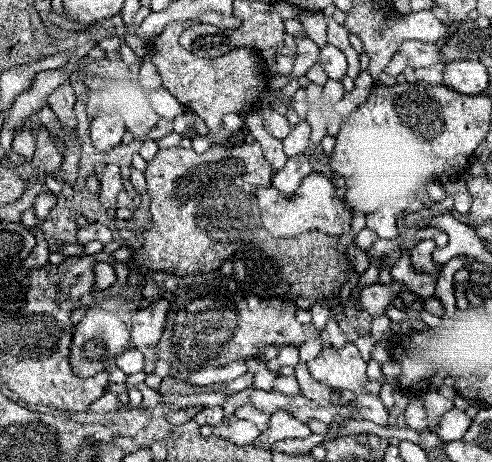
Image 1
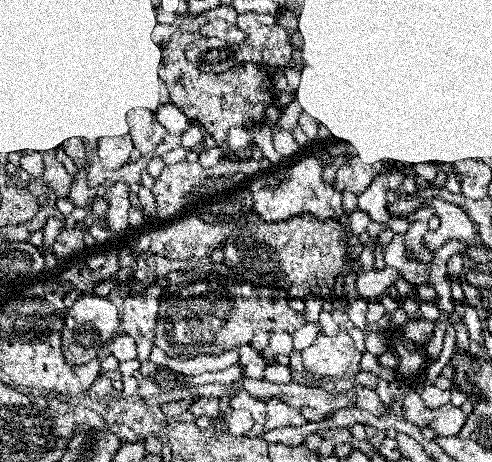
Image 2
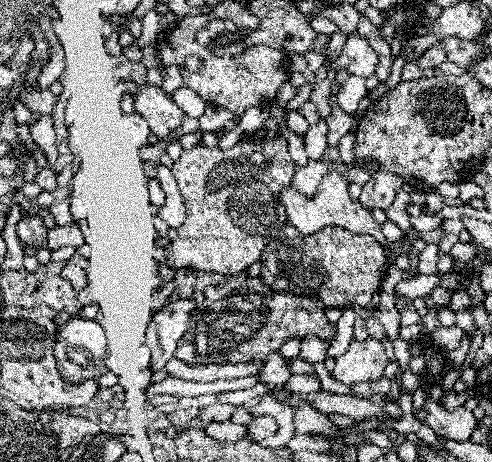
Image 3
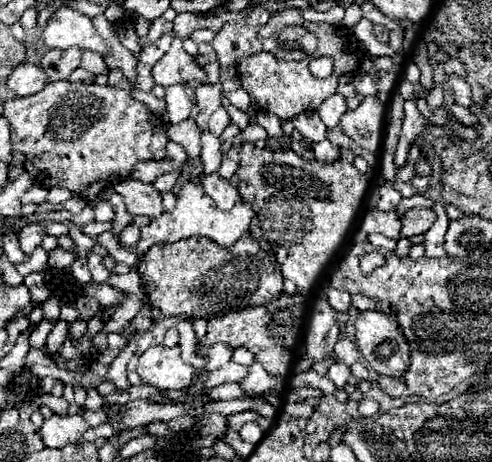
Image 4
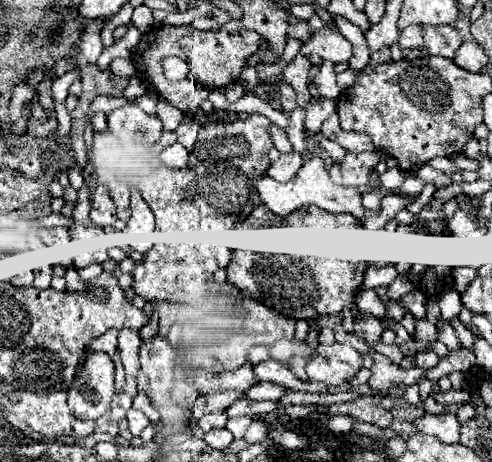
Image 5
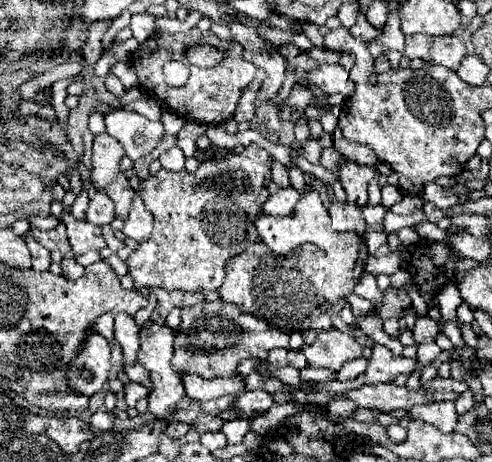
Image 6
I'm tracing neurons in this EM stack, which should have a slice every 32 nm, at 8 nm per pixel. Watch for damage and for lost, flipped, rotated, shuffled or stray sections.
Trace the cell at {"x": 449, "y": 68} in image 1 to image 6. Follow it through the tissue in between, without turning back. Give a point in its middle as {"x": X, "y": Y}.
{"x": 473, "y": 71}

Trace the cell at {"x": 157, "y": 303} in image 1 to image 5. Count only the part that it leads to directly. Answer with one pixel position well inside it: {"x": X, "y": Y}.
{"x": 157, "y": 363}

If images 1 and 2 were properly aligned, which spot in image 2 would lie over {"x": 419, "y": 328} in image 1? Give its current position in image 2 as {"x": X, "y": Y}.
{"x": 414, "y": 318}

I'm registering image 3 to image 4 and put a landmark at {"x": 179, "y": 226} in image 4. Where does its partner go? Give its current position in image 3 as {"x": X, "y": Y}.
{"x": 347, "y": 217}

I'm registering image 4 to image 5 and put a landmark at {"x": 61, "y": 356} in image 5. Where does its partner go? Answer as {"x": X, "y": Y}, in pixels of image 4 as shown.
{"x": 414, "y": 318}

